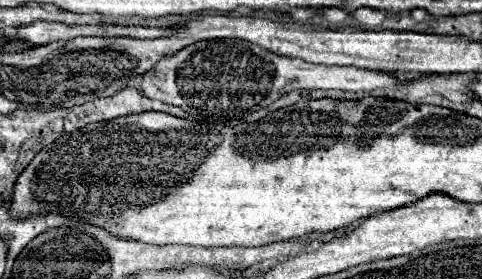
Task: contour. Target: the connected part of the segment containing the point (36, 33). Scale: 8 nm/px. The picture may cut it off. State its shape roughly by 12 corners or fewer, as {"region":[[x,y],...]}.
{"region":[[34,22],[18,28],[18,40],[44,46],[88,36],[88,26]]}

